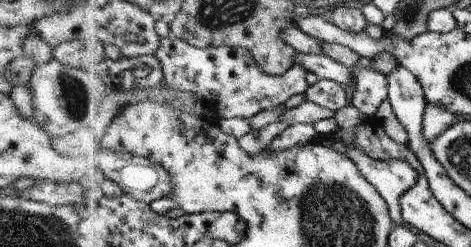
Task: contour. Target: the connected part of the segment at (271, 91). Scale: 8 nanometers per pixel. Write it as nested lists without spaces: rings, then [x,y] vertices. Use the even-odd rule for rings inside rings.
[[[178,36],[162,37],[162,45],[156,53],[164,67],[165,83],[172,89],[200,94],[210,106],[211,117],[221,119],[249,119],[264,111],[284,105],[294,95],[307,94],[311,85],[308,83],[308,69],[295,63],[284,75],[266,73],[250,48],[214,47],[199,48]]]

